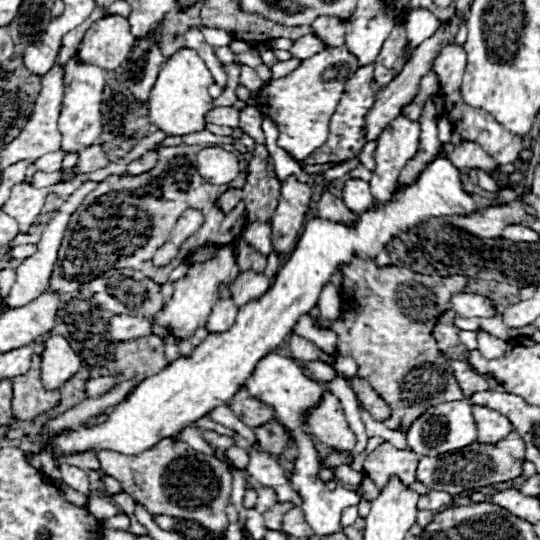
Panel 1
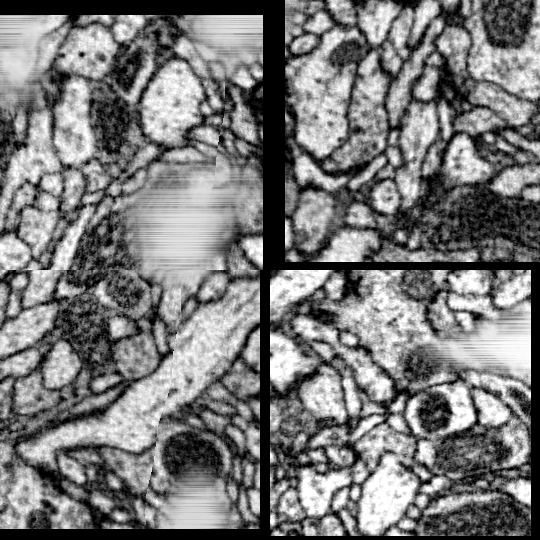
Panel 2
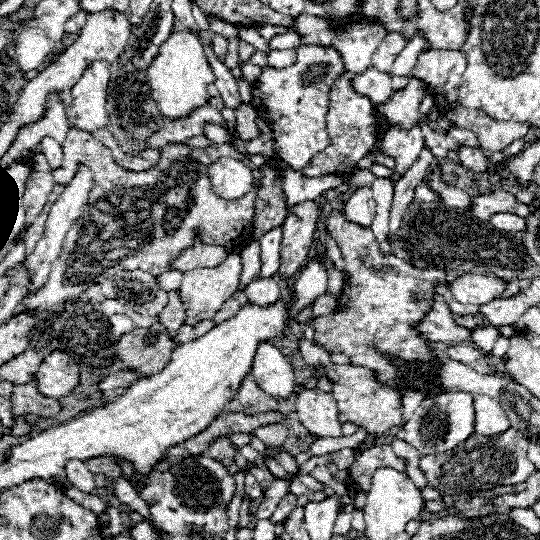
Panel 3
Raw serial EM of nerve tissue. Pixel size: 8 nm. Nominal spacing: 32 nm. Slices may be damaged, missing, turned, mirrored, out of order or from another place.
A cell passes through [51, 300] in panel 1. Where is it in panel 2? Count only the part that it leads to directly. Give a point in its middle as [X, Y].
[30, 327]

